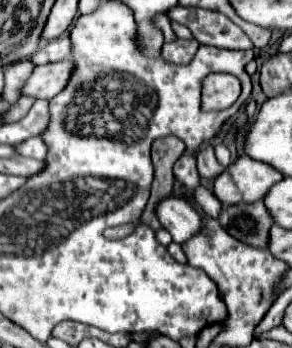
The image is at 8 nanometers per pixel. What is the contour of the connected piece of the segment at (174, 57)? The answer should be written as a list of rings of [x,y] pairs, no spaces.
[[[175,40],[175,42],[165,42],[161,56],[165,62],[171,64],[187,65],[189,60],[195,56],[199,48],[199,42],[195,40]]]

